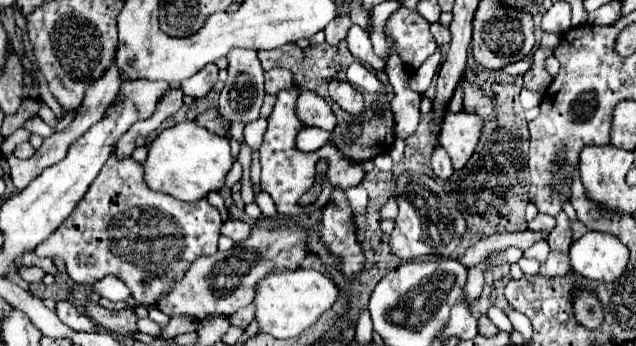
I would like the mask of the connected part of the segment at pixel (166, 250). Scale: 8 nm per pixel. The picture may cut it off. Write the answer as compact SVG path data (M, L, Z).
M113 148L99 176L89 186L87 196L79 202L79 208L75 208L75 212L57 228L55 236L47 238L43 244L39 244L39 248L35 248L35 254L39 258L61 258L73 282L95 282L107 274L113 274L129 286L137 304L155 306L155 300L159 300L159 296L163 296L163 292L167 292L175 280L181 280L183 272L187 272L187 268L199 256L211 256L217 252L217 238L221 234L219 228L221 214L209 204L207 198L191 204L149 190L143 182L143 166L135 162L133 156L117 158Z

